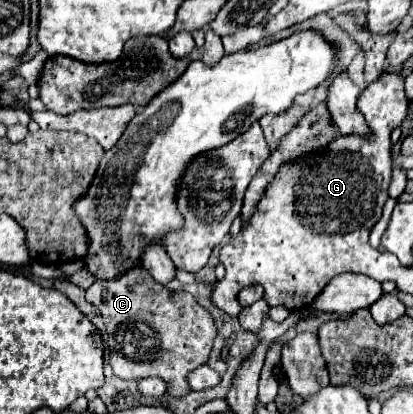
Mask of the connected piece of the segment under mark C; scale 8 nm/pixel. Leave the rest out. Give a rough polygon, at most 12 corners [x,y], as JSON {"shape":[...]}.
{"shape":[[142,266],[94,282],[110,366],[160,376],[170,396],[208,362],[218,334],[192,294]]}

